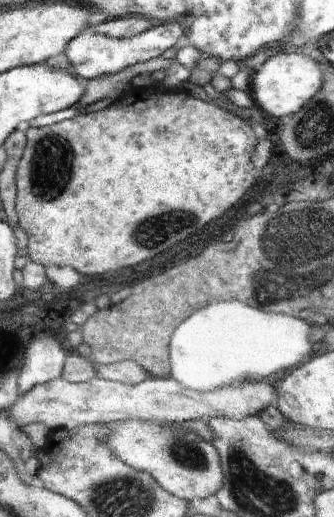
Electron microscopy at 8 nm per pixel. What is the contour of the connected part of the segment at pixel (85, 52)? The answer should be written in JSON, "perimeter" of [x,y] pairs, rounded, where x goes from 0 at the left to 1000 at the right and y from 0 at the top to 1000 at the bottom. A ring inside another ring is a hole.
{"perimeter":[[[530,43],[479,44],[455,56],[413,66],[401,74],[347,75],[287,62],[257,60],[234,66],[216,81],[198,89],[195,104],[210,114],[225,145],[249,153],[293,153],[305,145],[341,145],[401,122],[443,118],[485,106],[497,95],[509,95],[548,70],[551,60]]]}

